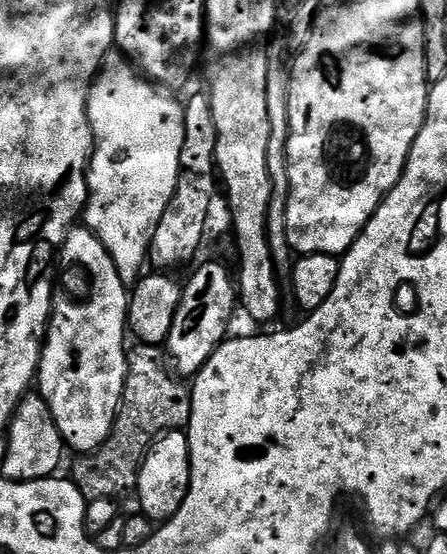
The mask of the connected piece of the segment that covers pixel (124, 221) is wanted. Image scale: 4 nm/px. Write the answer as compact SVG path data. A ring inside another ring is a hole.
M121 55L111 56L107 60L90 89L90 102L86 110L94 132L94 154L90 156L90 168L86 175L90 196L86 199L84 225L98 236L100 243L104 243L108 255L112 255L116 263L116 271L120 271L120 279L128 287L137 285L144 273L142 268L147 268L150 244L165 208L172 202L181 171L186 110L182 101L172 101L168 97L171 96L157 91Z

